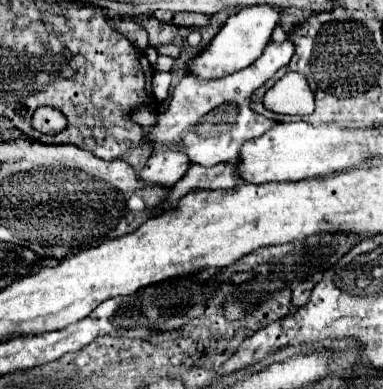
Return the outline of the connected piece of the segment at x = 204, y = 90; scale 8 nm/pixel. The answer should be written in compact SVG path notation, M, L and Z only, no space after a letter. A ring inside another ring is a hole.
M286 40L282 44L270 42L264 48L262 56L258 60L254 60L254 64L250 64L246 70L242 68L240 72L234 72L230 76L224 76L224 78L212 80L212 82L200 80L198 76L188 72L176 86L176 90L172 94L172 102L166 112L154 116L154 112L150 108L142 106L132 118L142 126L152 128L148 138L154 142L156 148L160 148L160 146L184 148L184 152L188 154L188 158L194 164L214 166L218 162L238 160L238 152L246 142L262 136L276 124L276 120L256 114L250 108L250 98L252 98L254 90L258 90L268 78L272 78L280 68L288 66L294 50L296 50L296 46L292 44L292 40Z

